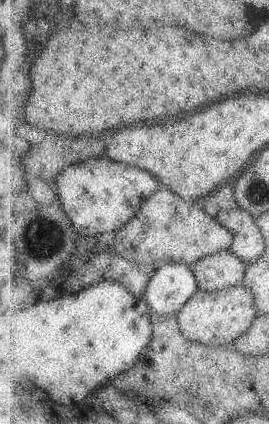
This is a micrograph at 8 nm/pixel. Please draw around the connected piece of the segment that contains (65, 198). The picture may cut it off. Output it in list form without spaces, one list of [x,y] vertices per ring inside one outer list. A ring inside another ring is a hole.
[[[108,154],[103,157],[77,162],[65,168],[56,181],[56,191],[69,219],[80,235],[101,235],[107,231],[118,232],[133,221],[146,201],[163,187],[151,171],[125,162],[115,161]]]

